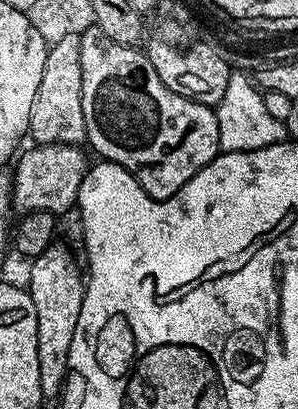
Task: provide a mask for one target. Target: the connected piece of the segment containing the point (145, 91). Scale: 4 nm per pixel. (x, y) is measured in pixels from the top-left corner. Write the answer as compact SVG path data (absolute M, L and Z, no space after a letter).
M97 27L82 29L78 42L88 145L90 141L99 158L124 167L152 199L163 201L176 195L220 152L217 112L168 91L141 48L112 43Z

